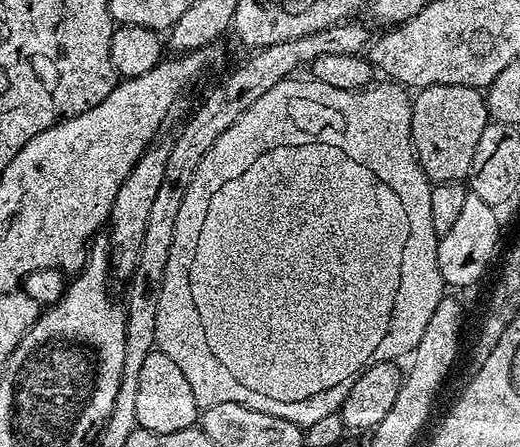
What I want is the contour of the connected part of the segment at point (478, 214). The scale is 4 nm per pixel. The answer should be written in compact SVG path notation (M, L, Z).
M469 193L457 222L449 228L449 233L439 236L437 265L448 288L471 287L486 273L499 243L499 219L495 215L498 215L496 208L485 205L481 197Z

